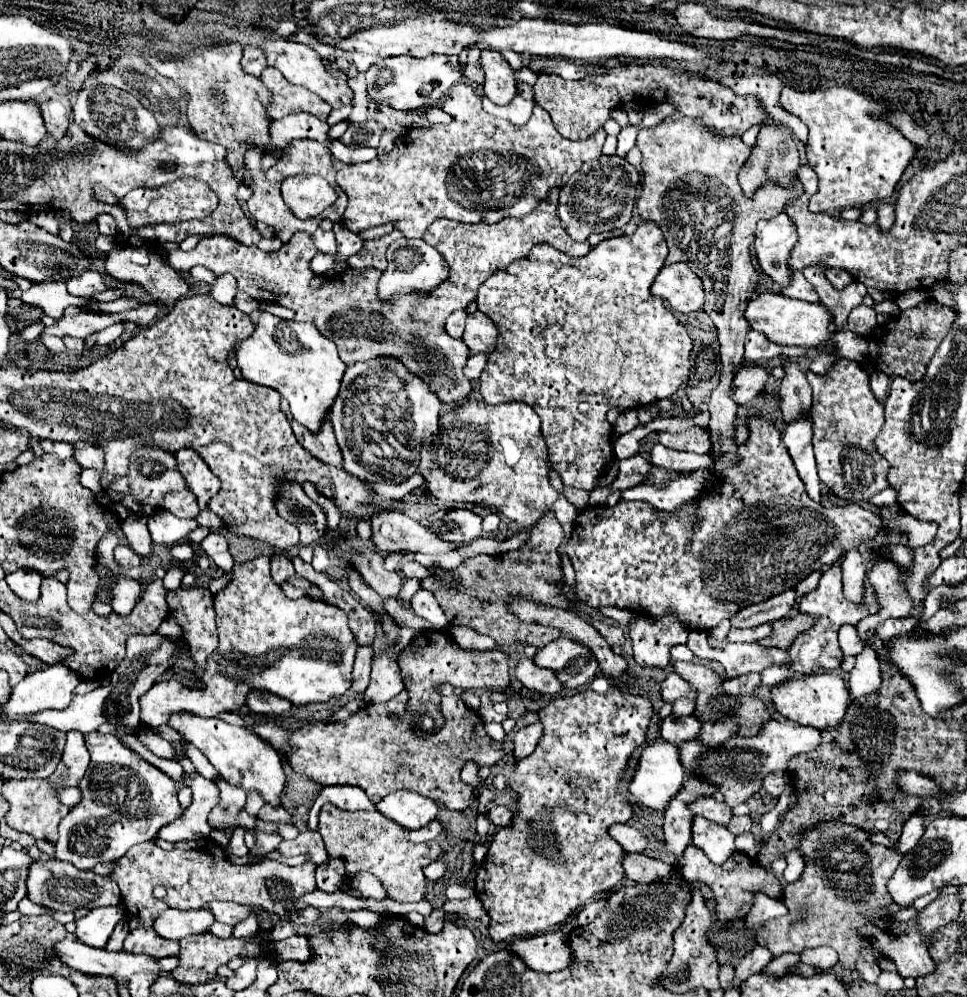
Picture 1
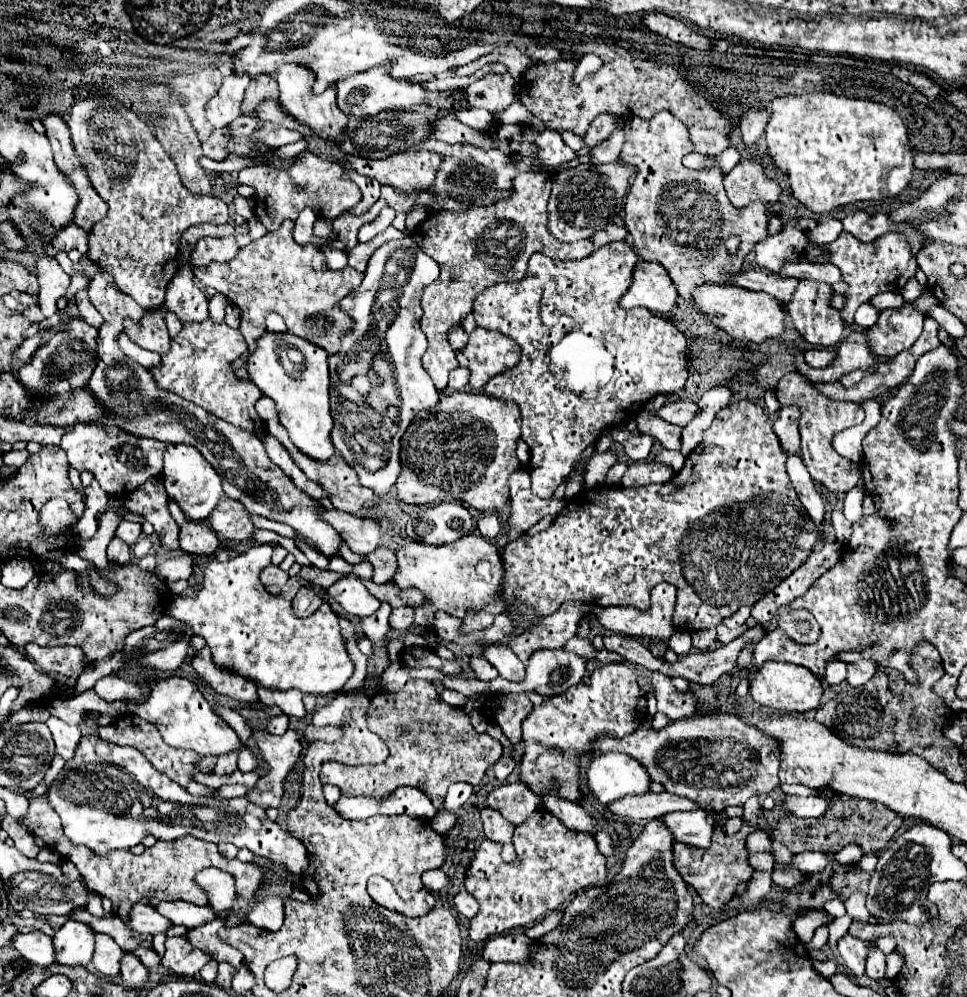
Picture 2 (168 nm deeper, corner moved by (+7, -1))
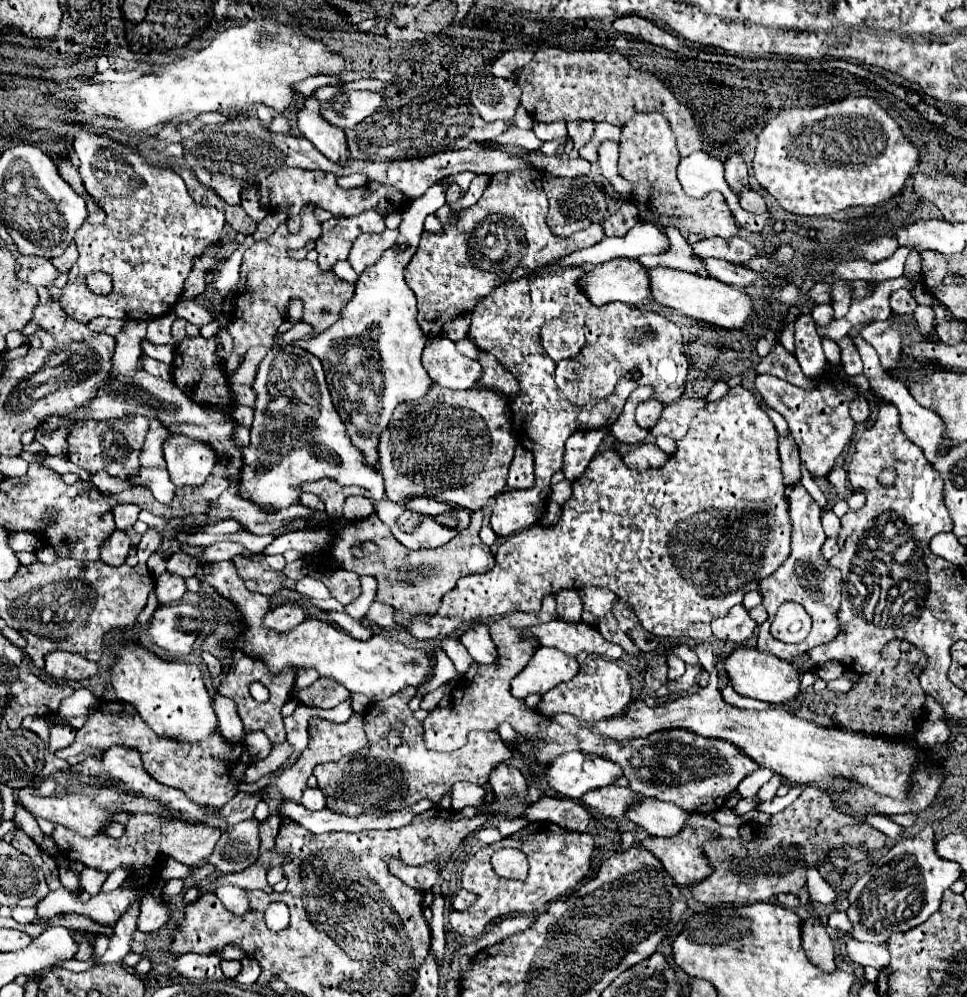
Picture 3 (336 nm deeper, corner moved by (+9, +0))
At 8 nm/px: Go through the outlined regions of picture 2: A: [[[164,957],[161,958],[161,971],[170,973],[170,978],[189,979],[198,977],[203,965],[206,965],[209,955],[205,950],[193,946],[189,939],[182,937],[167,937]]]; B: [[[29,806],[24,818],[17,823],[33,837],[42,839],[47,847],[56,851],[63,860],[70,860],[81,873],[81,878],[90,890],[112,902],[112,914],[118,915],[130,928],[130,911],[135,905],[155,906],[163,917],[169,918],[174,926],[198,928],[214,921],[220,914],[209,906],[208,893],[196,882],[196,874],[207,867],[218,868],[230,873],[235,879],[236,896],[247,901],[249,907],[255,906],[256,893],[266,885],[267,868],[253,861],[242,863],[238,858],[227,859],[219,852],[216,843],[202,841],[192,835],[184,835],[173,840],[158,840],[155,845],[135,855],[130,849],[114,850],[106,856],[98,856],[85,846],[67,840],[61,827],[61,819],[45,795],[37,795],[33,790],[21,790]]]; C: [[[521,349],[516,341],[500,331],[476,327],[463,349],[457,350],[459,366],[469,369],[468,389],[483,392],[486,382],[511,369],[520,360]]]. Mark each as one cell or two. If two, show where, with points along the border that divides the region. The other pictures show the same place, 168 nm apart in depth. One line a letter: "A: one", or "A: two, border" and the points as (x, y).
A: one
B: two, border (208, 904), (201, 905), (188, 900), (172, 900), (155, 906)
C: one

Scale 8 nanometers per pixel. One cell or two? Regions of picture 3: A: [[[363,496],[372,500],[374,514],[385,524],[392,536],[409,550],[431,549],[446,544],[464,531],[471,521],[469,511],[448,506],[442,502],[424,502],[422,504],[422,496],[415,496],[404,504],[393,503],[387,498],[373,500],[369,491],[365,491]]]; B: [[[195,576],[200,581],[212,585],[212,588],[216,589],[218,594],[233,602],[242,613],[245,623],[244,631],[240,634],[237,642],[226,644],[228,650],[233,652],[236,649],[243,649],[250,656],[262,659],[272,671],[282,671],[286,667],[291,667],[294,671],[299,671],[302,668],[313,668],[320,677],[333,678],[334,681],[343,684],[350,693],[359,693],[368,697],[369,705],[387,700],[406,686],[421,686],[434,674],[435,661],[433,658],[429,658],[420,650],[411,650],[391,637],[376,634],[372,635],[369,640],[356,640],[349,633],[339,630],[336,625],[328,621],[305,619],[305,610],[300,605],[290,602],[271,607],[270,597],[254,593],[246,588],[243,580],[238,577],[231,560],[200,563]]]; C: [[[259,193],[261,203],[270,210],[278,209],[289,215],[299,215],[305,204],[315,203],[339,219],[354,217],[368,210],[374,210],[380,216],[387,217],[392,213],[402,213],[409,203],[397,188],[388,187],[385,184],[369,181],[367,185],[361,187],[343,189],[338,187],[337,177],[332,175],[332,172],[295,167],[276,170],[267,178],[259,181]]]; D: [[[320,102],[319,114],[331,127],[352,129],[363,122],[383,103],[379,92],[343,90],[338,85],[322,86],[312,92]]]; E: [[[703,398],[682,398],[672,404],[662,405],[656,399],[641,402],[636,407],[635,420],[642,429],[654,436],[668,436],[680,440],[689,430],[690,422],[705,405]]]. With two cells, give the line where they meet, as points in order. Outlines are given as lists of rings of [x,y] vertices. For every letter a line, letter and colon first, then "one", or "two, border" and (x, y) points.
A: one
B: two, border (271, 607), (263, 616), (262, 623), (273, 631), (281, 633), (290, 630), (305, 619)
C: one
D: one
E: two, border (665, 405), (657, 418), (649, 430)

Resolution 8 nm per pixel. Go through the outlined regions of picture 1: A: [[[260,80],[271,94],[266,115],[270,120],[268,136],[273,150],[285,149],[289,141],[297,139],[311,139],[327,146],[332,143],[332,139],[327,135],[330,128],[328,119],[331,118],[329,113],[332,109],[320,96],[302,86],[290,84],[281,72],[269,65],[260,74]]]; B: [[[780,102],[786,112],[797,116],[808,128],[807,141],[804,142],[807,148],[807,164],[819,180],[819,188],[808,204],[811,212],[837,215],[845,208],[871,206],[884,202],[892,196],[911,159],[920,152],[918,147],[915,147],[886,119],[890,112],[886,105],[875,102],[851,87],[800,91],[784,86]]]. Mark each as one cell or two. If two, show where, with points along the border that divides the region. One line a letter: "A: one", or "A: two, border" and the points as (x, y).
A: two, border (270, 121), (299, 112), (311, 113), (327, 121)
B: one

